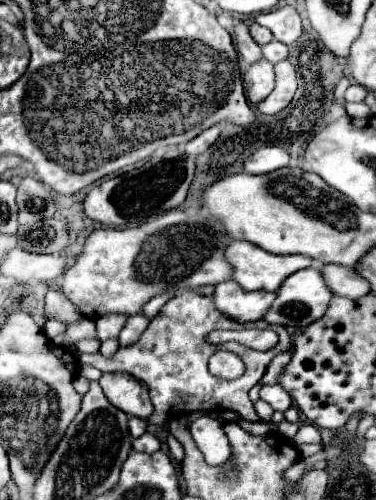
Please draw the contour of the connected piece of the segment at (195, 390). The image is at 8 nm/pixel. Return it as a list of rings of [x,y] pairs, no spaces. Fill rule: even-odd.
[[[189,288],[183,294],[171,298],[161,308],[161,312],[155,318],[151,318],[147,330],[141,334],[141,338],[135,344],[121,346],[109,358],[105,358],[101,352],[95,352],[95,354],[75,352],[75,356],[79,358],[81,364],[95,366],[101,372],[129,372],[131,376],[135,376],[137,380],[147,384],[149,394],[151,394],[151,402],[155,406],[155,412],[147,420],[151,424],[165,426],[167,420],[171,420],[173,416],[181,416],[181,412],[197,412],[197,410],[201,410],[201,412],[233,410],[245,420],[259,422],[261,418],[257,416],[253,402],[249,400],[249,390],[261,380],[269,362],[277,354],[287,352],[289,348],[291,348],[291,336],[283,326],[267,324],[265,320],[259,320],[257,324],[253,324],[253,322],[251,324],[239,324],[233,318],[221,314],[215,308],[211,296],[203,296],[197,290]],[[217,328],[269,328],[269,330],[279,334],[279,344],[267,352],[257,352],[257,350],[251,350],[247,346],[241,346],[237,342],[213,346],[205,338],[209,332],[213,332]],[[215,350],[229,350],[229,352],[235,352],[237,356],[241,356],[241,360],[247,366],[245,374],[237,380],[221,380],[221,378],[211,376],[207,370],[207,360]]]

